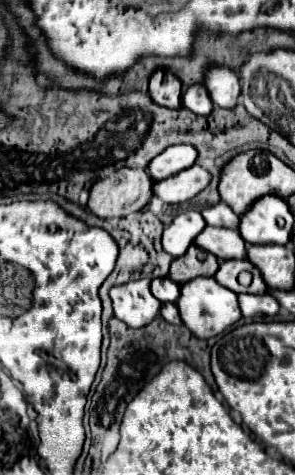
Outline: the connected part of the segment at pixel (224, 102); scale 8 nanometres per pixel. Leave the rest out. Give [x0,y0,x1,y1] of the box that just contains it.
[206,67,240,109]

